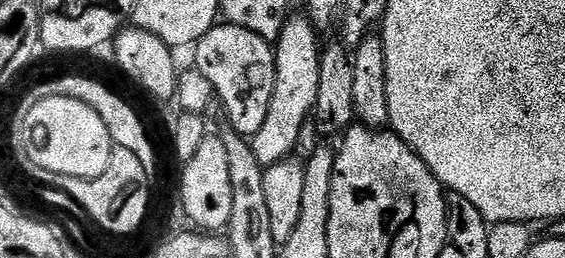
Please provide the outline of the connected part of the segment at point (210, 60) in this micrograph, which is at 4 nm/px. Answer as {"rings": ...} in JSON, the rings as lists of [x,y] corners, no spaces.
{"rings":[[[229,23],[215,24],[193,46],[193,64],[214,88],[217,104],[226,108],[229,128],[241,137],[252,139],[264,119],[268,119],[268,106],[276,87],[276,59],[274,45],[256,31],[236,27]]]}

